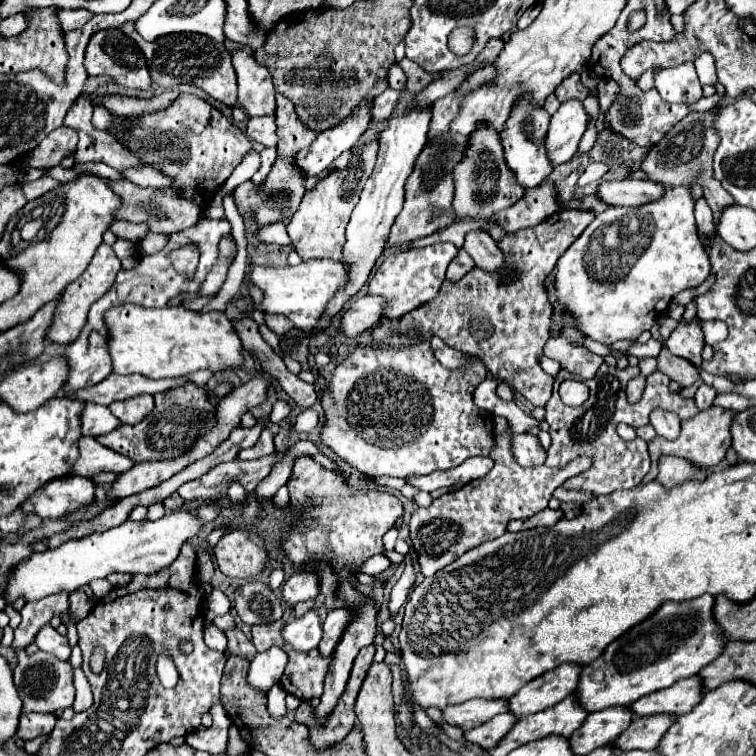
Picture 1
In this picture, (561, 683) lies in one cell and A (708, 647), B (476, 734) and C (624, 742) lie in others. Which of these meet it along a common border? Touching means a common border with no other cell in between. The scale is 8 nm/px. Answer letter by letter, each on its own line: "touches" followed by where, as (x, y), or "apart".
A: touches (576, 680)
B: touches (512, 713)
C: apart

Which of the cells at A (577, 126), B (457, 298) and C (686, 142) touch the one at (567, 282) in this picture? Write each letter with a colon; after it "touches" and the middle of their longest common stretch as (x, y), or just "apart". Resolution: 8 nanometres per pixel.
A: apart
B: touches (564, 252)
C: touches (678, 184)

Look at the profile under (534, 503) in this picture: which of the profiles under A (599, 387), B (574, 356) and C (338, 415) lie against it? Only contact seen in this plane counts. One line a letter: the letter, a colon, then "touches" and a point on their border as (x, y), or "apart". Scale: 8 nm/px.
A: touches (568, 462)
B: apart
C: touches (493, 444)

